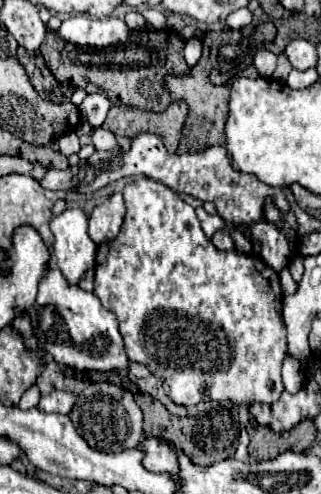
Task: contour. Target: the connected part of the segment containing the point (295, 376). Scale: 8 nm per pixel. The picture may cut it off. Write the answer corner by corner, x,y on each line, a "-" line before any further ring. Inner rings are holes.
286,356
282,364
282,382
286,391
295,394
302,386
304,380
304,364
298,358

